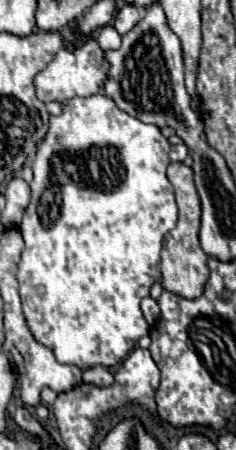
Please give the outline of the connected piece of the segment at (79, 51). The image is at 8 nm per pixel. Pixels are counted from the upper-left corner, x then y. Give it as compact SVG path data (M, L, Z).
M91 37L81 41L71 51L63 47L55 59L49 63L49 71L53 71L53 99L63 101L71 97L87 97L103 91L103 81L107 77L109 63L105 59L105 51L99 47L99 43Z

